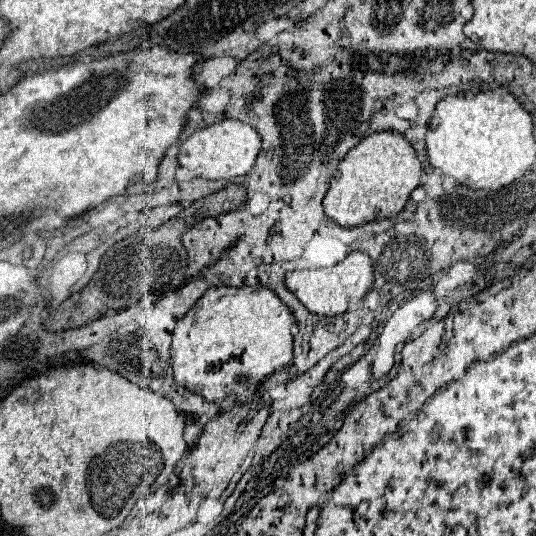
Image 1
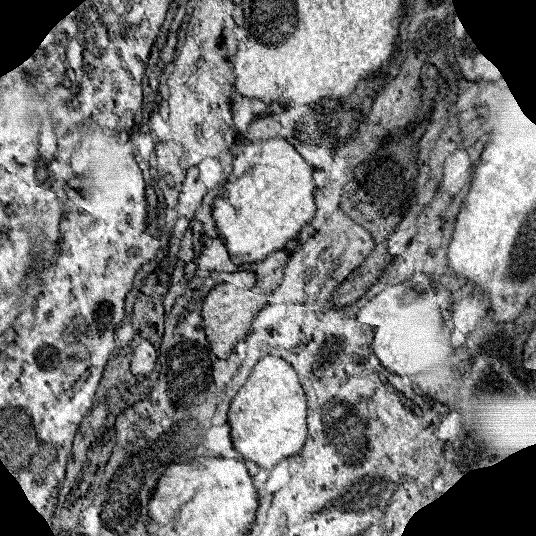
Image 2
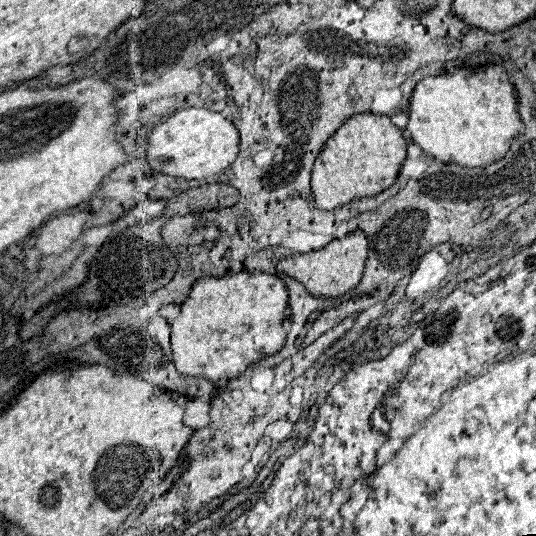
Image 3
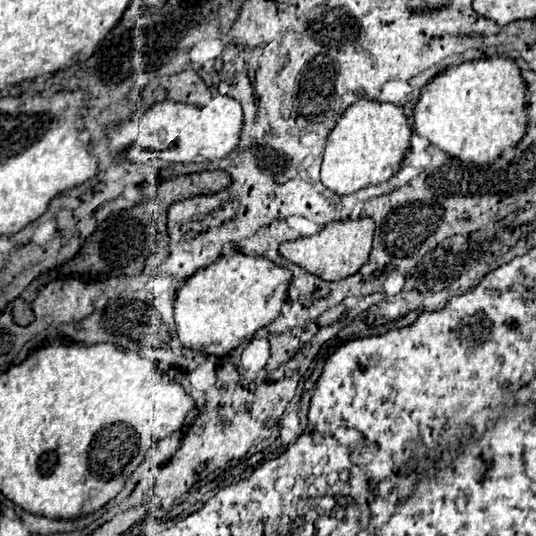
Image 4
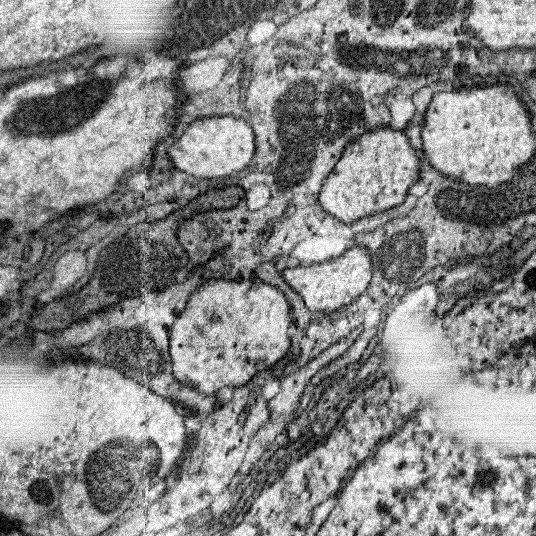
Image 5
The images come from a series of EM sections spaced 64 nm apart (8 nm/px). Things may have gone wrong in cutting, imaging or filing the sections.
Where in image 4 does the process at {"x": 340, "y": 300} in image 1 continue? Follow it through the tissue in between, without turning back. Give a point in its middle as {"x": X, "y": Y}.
{"x": 341, "y": 250}

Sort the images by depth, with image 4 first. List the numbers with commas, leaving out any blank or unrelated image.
4, 2, 3, 5, 1

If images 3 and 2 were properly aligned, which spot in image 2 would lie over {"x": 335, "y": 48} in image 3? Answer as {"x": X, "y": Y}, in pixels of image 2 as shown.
{"x": 343, "y": 492}

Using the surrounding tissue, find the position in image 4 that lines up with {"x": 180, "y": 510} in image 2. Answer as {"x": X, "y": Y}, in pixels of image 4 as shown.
{"x": 495, "y": 126}

